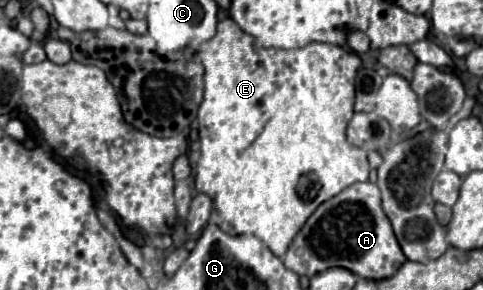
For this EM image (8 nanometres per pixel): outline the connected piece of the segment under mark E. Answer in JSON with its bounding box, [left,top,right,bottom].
[180,19,369,257]

